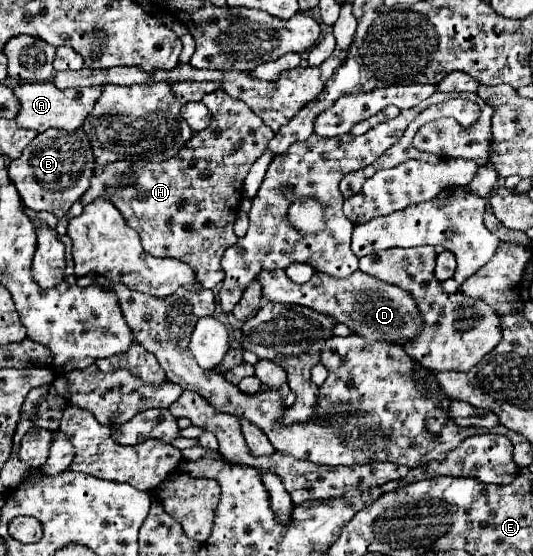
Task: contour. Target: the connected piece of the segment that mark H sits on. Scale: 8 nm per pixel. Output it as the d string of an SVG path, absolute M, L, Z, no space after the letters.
M223 91L205 95L203 103L213 113L211 125L195 133L177 157L161 163L117 161L99 167L81 203L89 205L99 197L111 201L127 225L139 233L149 255L173 257L191 265L197 281L205 289L213 289L225 279L221 267L223 251L237 243L233 223L243 199L243 179L275 133L251 107L223 95Z

